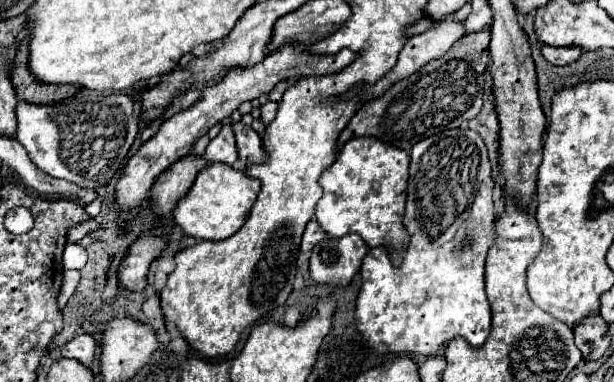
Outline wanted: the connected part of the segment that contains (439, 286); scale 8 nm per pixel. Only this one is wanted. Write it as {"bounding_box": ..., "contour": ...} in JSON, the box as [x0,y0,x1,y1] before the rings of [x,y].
{"bounding_box":[355,128,495,356],"contour":[[[453,128],[453,130],[445,130],[437,136],[429,136],[421,142],[417,142],[411,148],[411,168],[409,168],[409,194],[407,194],[407,212],[405,212],[405,228],[411,234],[411,242],[405,250],[405,256],[401,260],[401,266],[393,266],[389,252],[383,246],[371,248],[367,252],[367,256],[363,258],[363,268],[361,268],[361,276],[363,276],[363,284],[361,284],[361,292],[357,298],[357,310],[355,310],[355,318],[357,318],[357,328],[361,330],[363,338],[369,342],[369,346],[373,346],[373,350],[377,354],[387,354],[387,352],[413,352],[413,354],[423,354],[423,356],[433,356],[437,354],[437,350],[449,342],[455,336],[463,336],[471,346],[481,348],[483,342],[489,336],[489,328],[491,328],[491,308],[489,308],[489,300],[485,294],[485,258],[487,258],[487,250],[493,244],[495,238],[495,206],[493,206],[493,178],[491,178],[491,164],[487,158],[487,148],[483,144],[483,140],[479,138],[477,132],[473,130],[461,130],[461,128]]]}

